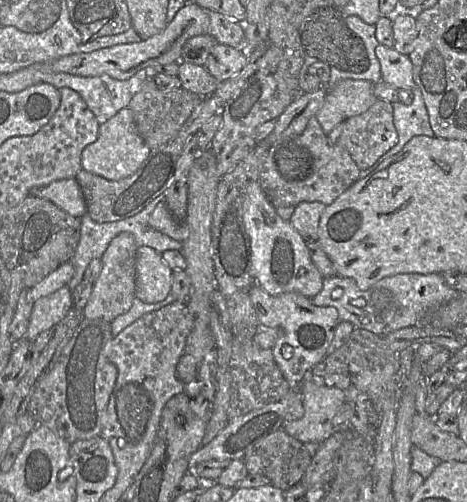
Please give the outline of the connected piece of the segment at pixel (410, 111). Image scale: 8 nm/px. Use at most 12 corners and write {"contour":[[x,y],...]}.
{"contour":[[421,91],[410,105],[392,104],[398,142],[372,166],[397,154],[414,136],[434,136]]}

